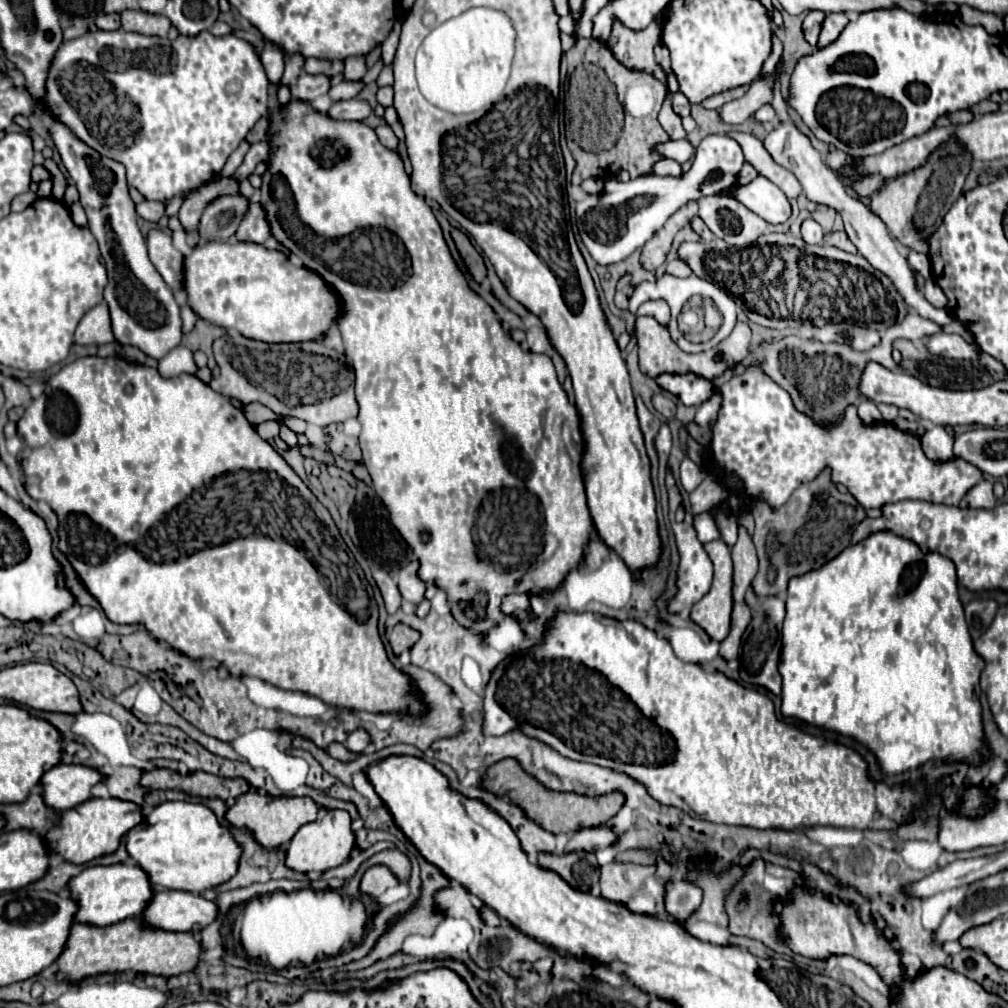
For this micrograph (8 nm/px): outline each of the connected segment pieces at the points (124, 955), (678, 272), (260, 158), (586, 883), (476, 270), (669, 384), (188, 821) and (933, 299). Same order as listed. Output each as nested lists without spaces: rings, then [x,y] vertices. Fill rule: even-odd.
[[[128,918],[112,926],[88,926],[76,922],[70,930],[64,952],[58,958],[60,972],[66,972],[74,982],[104,974],[104,972],[140,972],[140,974],[160,974],[176,976],[190,972],[200,964],[202,946],[194,934],[188,932],[166,932],[160,928],[146,926],[142,918]]]
[[[680,258],[674,260],[674,262],[672,262],[672,260],[668,262],[668,272],[670,272],[672,276],[678,276],[678,278],[682,278],[684,274],[686,274],[686,276],[692,274],[692,270],[688,268],[688,264],[686,264],[684,260],[680,260]]]
[[[270,138],[258,142],[258,144],[252,144],[252,148],[248,150],[248,154],[246,154],[246,158],[244,158],[244,162],[242,162],[242,166],[236,170],[234,178],[236,178],[236,180],[244,180],[248,174],[254,172],[256,164],[268,160],[268,154],[270,154],[270,152],[272,152],[272,142],[270,142]]]
[[[574,850],[568,854],[554,854],[554,852],[542,852],[538,856],[538,864],[542,868],[558,872],[572,888],[590,892],[590,888],[598,882],[598,868],[590,866],[584,850]]]
[[[454,228],[454,230],[452,230],[452,238],[454,238],[454,242],[456,242],[456,246],[458,246],[458,252],[460,252],[460,256],[464,258],[470,274],[472,274],[478,282],[482,282],[482,280],[486,278],[486,266],[484,266],[482,256],[478,254],[478,250],[472,246],[472,242],[468,240],[468,236],[466,236],[462,230],[456,230],[456,228]]]
[[[660,374],[656,382],[662,390],[668,390],[674,396],[678,396],[678,400],[684,406],[700,406],[716,390],[716,386],[710,380],[694,374]]]
[[[164,802],[156,806],[146,822],[132,828],[124,840],[128,854],[148,872],[154,886],[202,894],[228,882],[240,866],[242,846],[218,822],[216,814],[198,802]]]
[[[926,282],[926,284],[924,284],[924,296],[926,296],[926,300],[928,300],[934,308],[946,308],[946,304],[948,304],[948,298],[940,292],[940,288],[938,288],[936,284]]]

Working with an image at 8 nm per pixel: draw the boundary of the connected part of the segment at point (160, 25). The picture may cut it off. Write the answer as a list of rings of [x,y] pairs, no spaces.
[[[124,10],[120,16],[122,16],[122,28],[130,32],[138,32],[138,34],[166,36],[172,26],[166,16],[148,14],[144,10]]]

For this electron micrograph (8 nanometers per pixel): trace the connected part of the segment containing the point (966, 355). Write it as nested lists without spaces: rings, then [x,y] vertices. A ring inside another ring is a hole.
[[[934,334],[924,342],[928,352],[934,352],[938,356],[944,358],[956,358],[956,360],[978,360],[980,356],[980,346],[976,346],[976,342],[968,342],[958,334]]]

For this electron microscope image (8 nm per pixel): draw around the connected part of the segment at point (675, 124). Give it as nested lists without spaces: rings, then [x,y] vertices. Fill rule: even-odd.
[[[670,96],[666,98],[666,102],[664,102],[664,106],[662,106],[660,114],[658,114],[658,122],[660,122],[660,126],[668,132],[670,140],[682,140],[682,138],[686,138],[686,130],[682,128],[680,116],[676,116],[676,114],[672,112]]]

